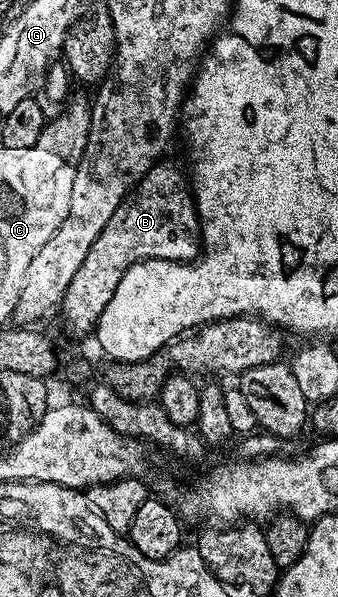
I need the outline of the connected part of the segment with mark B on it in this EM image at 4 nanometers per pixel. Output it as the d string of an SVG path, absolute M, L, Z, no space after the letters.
M163 159L161 162L148 169L144 174L141 182L134 185L130 189L129 194L120 202L120 206L116 206L116 214L112 214L112 218L108 218L108 226L104 226L104 230L100 230L100 238L96 238L96 242L92 242L92 250L84 252L84 263L80 265L80 270L76 270L72 274L70 283L65 293L62 295L60 303L60 311L62 310L62 320L66 324L70 324L70 328L78 336L86 336L97 329L104 310L108 306L108 302L112 302L112 294L116 294L116 286L120 286L120 278L124 278L124 274L134 264L141 264L143 260L173 260L175 262L194 262L199 259L200 253L203 251L202 246L202 221L198 218L198 205L194 202L191 189L187 187L188 176L182 173L182 168L172 161Z

